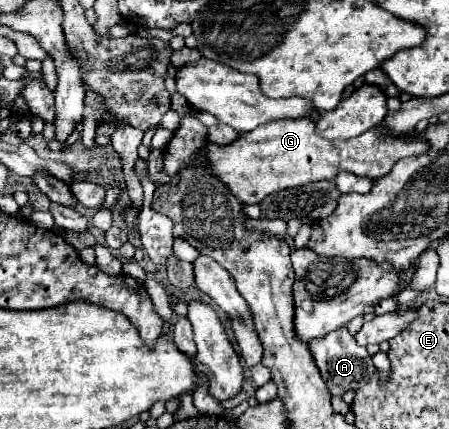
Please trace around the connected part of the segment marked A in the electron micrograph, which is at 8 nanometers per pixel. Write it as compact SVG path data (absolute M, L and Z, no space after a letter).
M340 327L338 331L330 331L330 335L324 335L322 339L312 339L308 347L332 395L342 395L348 389L362 387L364 383L368 383L370 375L374 373L370 353L366 351L366 347L358 347L358 343L354 343L354 335L346 327Z

